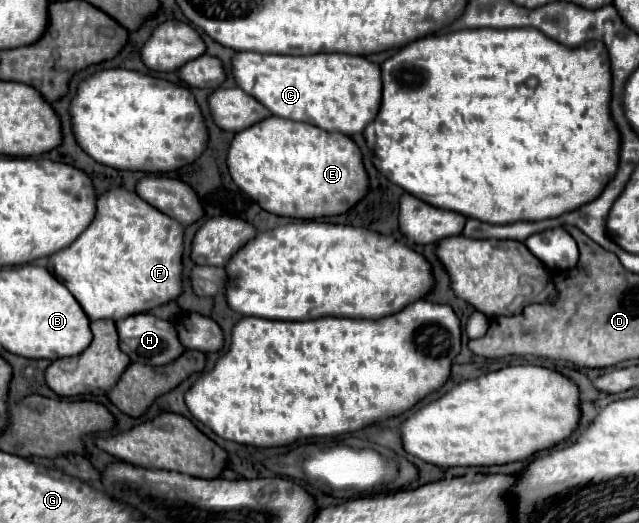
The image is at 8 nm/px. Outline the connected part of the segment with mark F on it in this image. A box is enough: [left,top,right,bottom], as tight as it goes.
[48,188,184,320]

